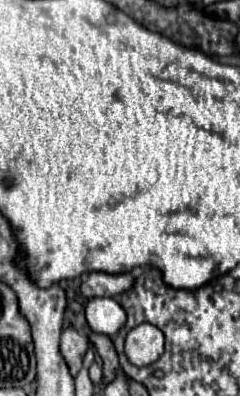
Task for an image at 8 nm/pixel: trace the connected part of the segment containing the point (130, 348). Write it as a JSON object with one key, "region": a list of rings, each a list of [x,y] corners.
{"region":[[[143,323],[129,331],[125,339],[125,355],[137,367],[151,365],[165,351],[163,332],[154,325]]]}

